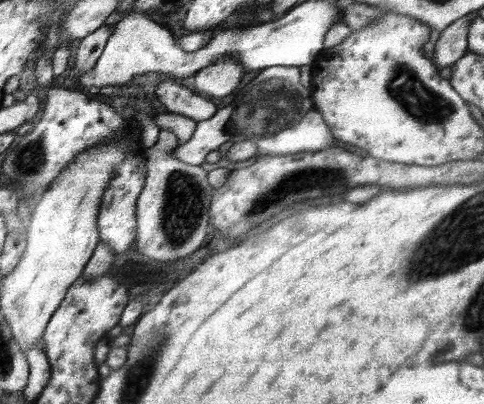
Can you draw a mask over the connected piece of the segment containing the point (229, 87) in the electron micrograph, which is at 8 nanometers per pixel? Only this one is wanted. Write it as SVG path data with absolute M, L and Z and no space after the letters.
M222 58L210 66L200 68L188 82L199 95L224 98L233 92L242 80L246 68L234 58Z

